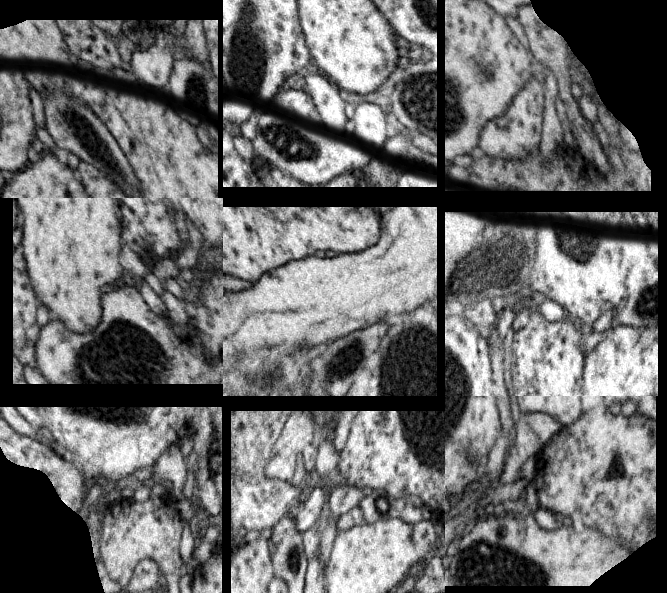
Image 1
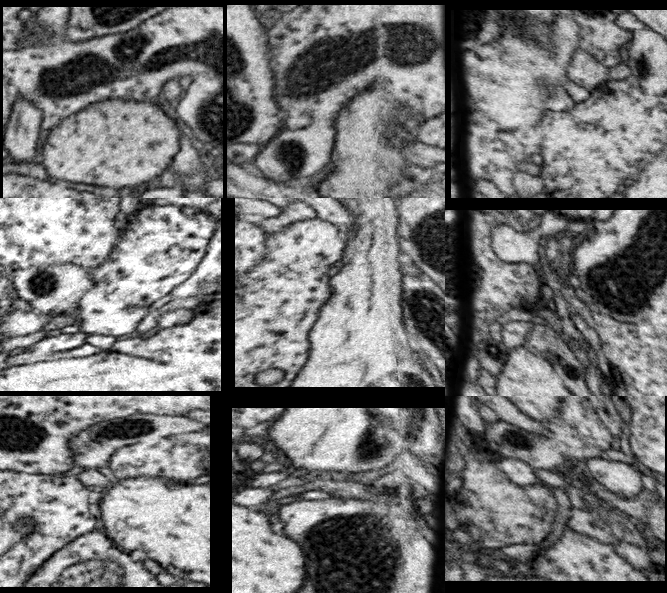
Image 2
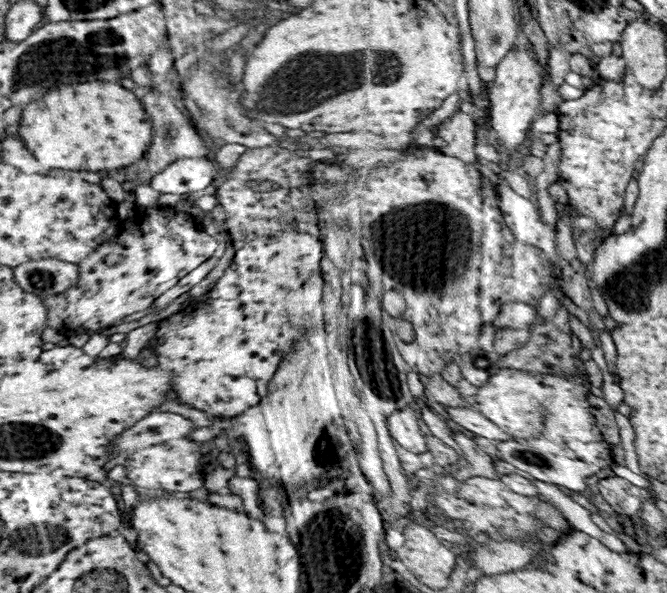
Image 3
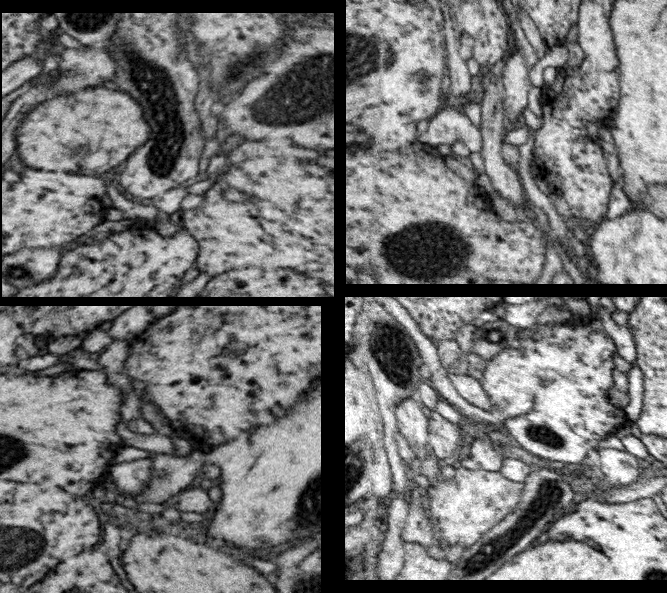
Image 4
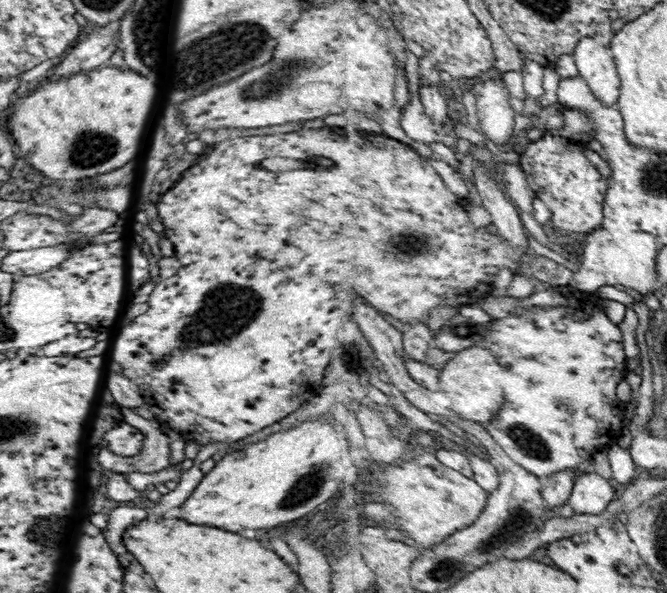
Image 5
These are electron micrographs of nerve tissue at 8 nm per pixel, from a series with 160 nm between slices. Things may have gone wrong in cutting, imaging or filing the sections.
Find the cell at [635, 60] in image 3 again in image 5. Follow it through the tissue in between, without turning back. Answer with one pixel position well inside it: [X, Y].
[595, 62]

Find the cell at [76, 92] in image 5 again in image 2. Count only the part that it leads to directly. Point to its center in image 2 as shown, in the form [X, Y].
[130, 144]

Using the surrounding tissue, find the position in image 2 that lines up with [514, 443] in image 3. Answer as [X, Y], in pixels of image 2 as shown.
[504, 414]

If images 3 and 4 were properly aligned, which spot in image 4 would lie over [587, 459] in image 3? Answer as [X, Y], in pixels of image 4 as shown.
[599, 433]

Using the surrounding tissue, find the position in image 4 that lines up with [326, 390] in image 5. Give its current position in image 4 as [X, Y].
[357, 376]

